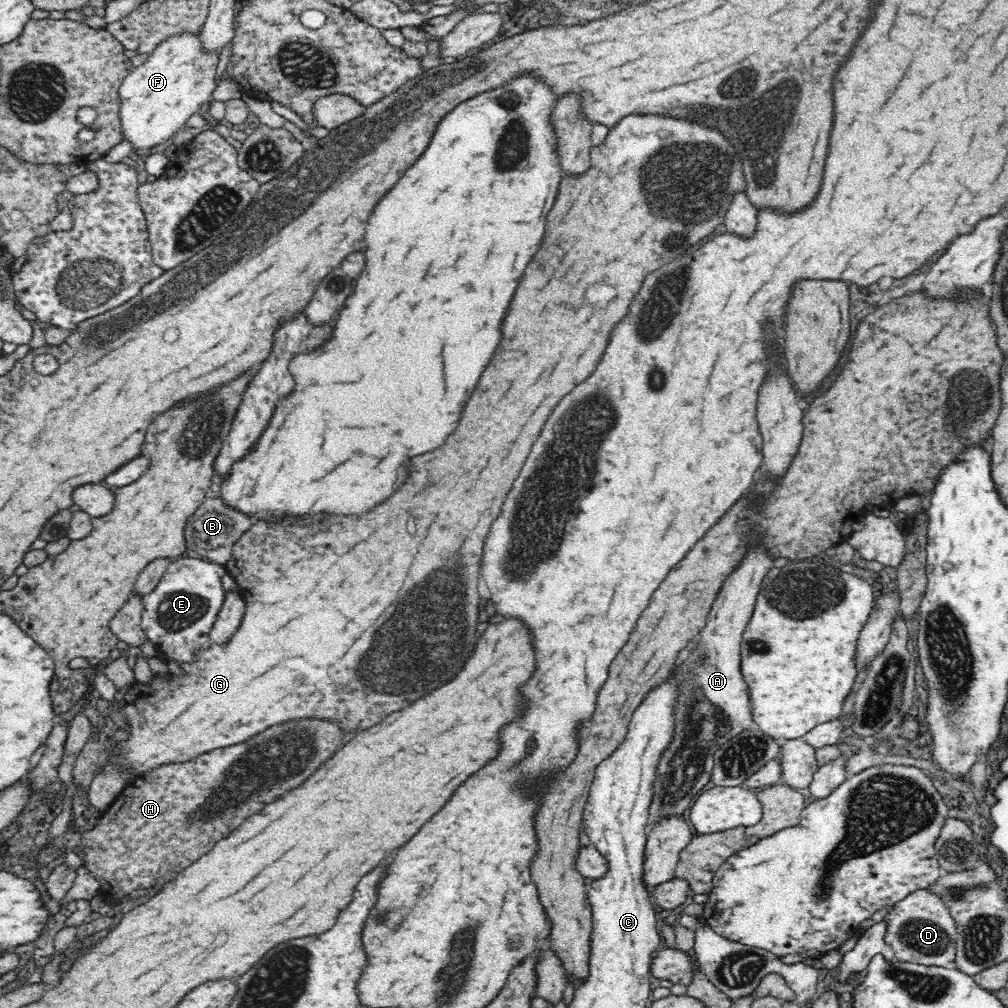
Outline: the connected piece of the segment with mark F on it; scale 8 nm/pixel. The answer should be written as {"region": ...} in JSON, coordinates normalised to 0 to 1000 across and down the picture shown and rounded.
{"region":[[[181,30],[167,36],[147,54],[143,63],[132,66],[118,87],[122,137],[131,141],[132,149],[142,151],[165,141],[185,119],[206,101],[214,85],[218,48],[203,48],[199,30]]]}

